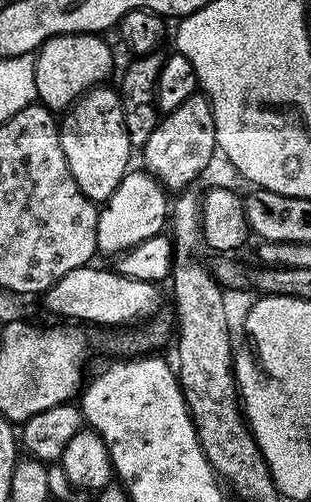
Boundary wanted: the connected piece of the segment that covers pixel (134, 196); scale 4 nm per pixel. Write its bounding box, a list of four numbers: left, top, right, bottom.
[96,171,168,255]

